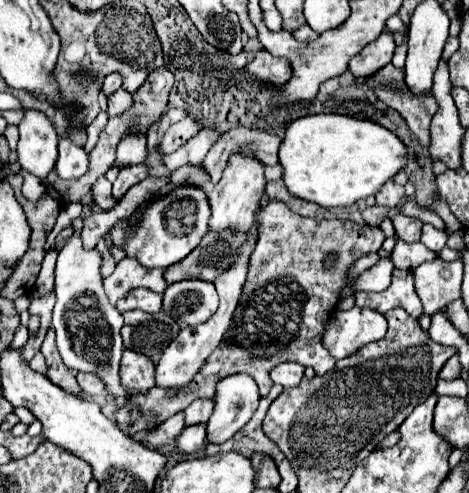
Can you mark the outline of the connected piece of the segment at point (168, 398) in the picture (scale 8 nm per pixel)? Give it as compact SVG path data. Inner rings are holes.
M268 202L260 212L258 244L250 260L250 272L242 288L240 304L234 312L234 322L230 324L224 340L186 388L176 392L152 388L148 394L132 394L130 402L114 414L116 424L126 430L128 436L154 428L176 412L188 408L192 400L212 398L216 382L238 372L250 374L264 398L272 384L268 374L280 362L312 366L318 376L332 370L336 360L322 346L324 324L328 324L336 310L350 266L366 254L378 252L382 242L384 234L380 228L360 226L348 220L302 218L282 202ZM332 254L336 260L326 268L324 260ZM134 408L140 410L138 418L130 416Z

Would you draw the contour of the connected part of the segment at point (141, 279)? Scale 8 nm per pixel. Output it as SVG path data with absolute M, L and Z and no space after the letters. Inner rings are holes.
M124 258L118 262L114 274L104 278L104 288L112 304L116 304L118 296L116 294L128 294L135 288L148 288L156 294L162 294L166 290L164 284L164 270L160 268L144 268L138 260L134 258Z

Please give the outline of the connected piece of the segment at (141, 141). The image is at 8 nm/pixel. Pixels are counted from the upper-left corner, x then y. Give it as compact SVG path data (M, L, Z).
M126 134L122 136L120 144L118 144L118 156L116 156L116 168L120 168L122 164L142 164L146 158L146 136L144 134Z

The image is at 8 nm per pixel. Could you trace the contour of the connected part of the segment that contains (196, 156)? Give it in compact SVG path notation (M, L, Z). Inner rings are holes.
M210 128L200 130L200 132L198 132L196 136L192 136L180 150L164 156L164 160L162 160L164 166L166 166L170 172L174 172L178 170L180 166L186 166L186 164L192 164L192 166L202 164L204 156L208 154L210 146L218 140L220 134L222 134L220 130L210 130Z

